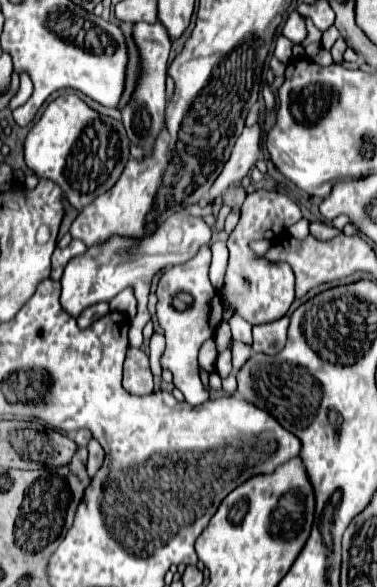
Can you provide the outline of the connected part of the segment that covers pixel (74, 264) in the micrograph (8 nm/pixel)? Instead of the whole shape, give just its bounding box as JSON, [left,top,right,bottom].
[60,214,210,348]

